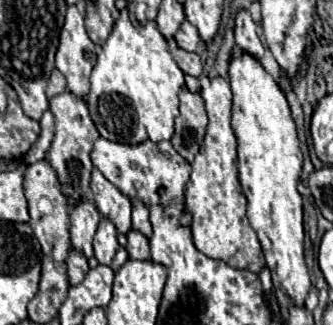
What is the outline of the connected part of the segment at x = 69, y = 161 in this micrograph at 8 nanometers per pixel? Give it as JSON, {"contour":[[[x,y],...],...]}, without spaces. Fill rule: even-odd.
{"contour":[[[63,91],[55,95],[49,103],[51,103],[51,113],[55,115],[55,139],[45,159],[49,159],[51,167],[57,171],[61,179],[61,187],[69,199],[69,205],[73,207],[79,199],[89,195],[89,179],[91,179],[91,169],[93,169],[89,153],[93,149],[93,141],[99,137],[99,131],[95,129],[91,121],[87,101],[73,95],[71,91]]]}

